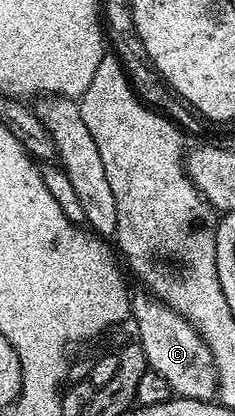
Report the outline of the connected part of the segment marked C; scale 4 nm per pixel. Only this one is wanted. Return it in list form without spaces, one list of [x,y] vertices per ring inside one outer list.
[[[150,293],[131,295],[130,318],[135,319],[137,341],[141,349],[145,349],[147,366],[156,371],[171,386],[172,392],[180,399],[216,398],[219,389],[217,369],[213,365],[213,353],[209,353],[209,345],[203,338],[173,309],[169,309],[161,300]]]

